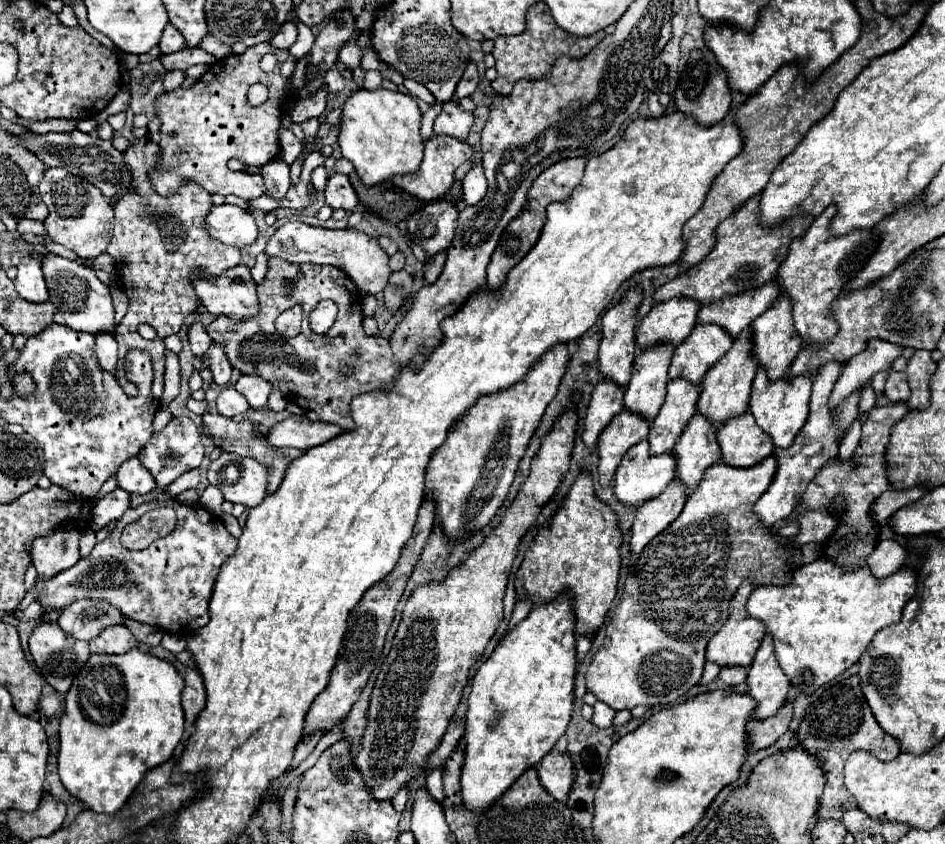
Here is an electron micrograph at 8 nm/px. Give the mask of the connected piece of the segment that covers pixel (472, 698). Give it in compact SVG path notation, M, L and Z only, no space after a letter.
M560 596L552 604L544 604L544 606L532 608L532 612L528 614L528 618L522 620L514 630L508 632L508 636L498 644L498 648L492 652L492 656L478 668L476 676L472 678L472 692L468 696L468 712L466 712L466 730L464 730L464 738L462 738L462 742L464 742L464 764L462 764L462 772L460 772L462 802L472 812L490 810L494 806L496 798L500 798L516 782L516 778L520 778L520 774L524 774L524 770L536 766L552 750L552 746L558 742L558 738L566 732L566 726L568 726L570 714L572 714L572 704L574 704L574 674L576 674L574 614L572 614L572 606L568 604L568 600L570 600L568 596Z

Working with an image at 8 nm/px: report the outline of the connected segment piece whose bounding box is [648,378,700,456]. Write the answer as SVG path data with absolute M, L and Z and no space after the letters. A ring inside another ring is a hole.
M684 378L668 382L666 402L662 404L656 420L650 426L650 454L672 452L680 434L688 426L690 418L696 414L696 400L700 388Z

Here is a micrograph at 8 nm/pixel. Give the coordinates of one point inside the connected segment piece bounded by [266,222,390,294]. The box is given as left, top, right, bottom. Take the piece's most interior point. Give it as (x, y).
(360, 256)

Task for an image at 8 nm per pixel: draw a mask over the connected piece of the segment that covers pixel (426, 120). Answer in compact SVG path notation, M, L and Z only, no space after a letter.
M434 104L428 112L422 114L422 140L424 140L424 142L434 134L434 132L432 132L432 124L434 124L434 120L436 120L436 116L440 114L440 110L442 110L442 104Z

